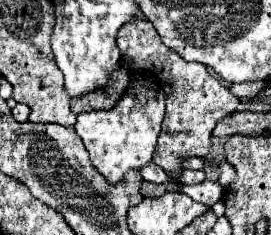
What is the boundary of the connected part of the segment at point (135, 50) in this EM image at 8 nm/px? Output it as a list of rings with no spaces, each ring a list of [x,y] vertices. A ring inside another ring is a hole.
[[[134,18],[126,22],[118,30],[118,48],[124,56],[132,58],[140,70],[148,71],[158,78],[161,88],[166,94],[166,116],[164,116],[164,130],[158,136],[158,144],[154,150],[154,162],[168,174],[174,174],[180,168],[182,160],[190,156],[206,158],[210,154],[210,136],[212,126],[220,122],[224,116],[236,112],[238,98],[214,78],[204,64],[198,62],[184,62],[184,58],[162,44],[156,28],[144,20]]]

